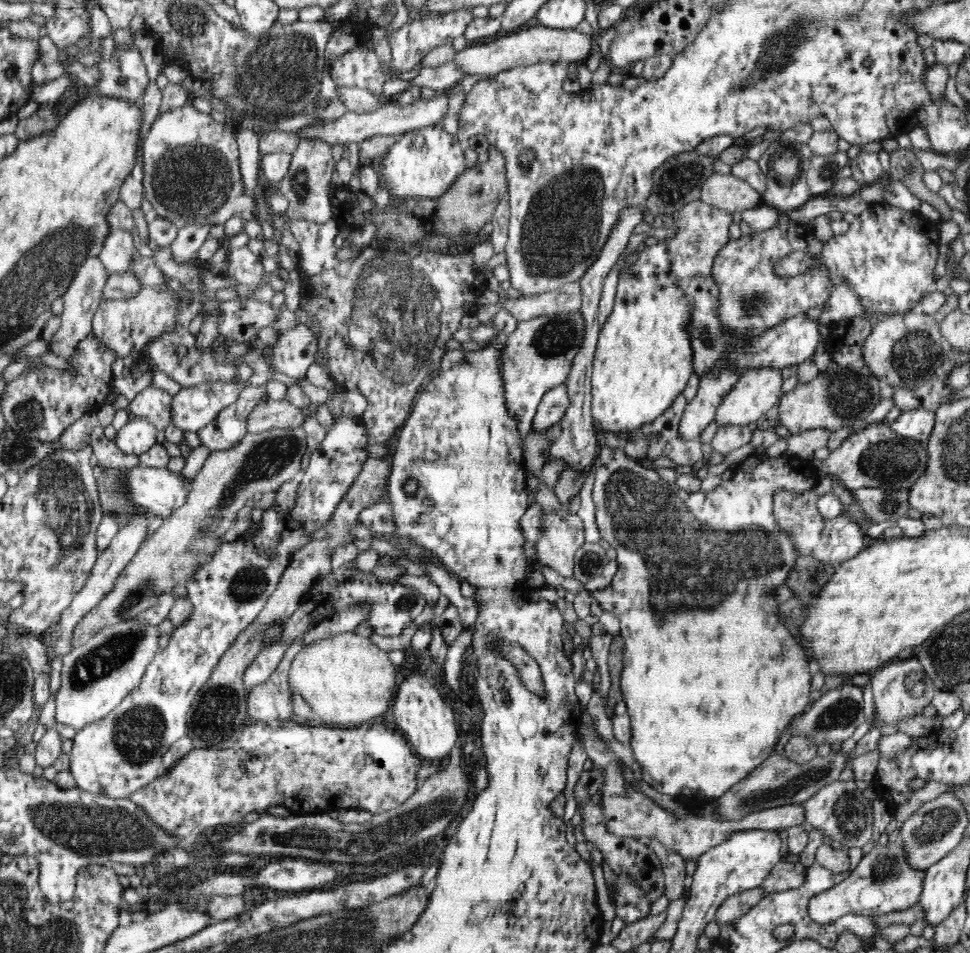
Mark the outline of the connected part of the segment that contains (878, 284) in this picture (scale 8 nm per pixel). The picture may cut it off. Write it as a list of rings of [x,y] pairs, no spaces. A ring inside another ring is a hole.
[[[882,202],[872,203],[849,225],[847,232],[834,235],[823,243],[818,258],[795,251],[780,258],[774,271],[778,277],[793,277],[824,265],[830,269],[830,290],[840,281],[848,281],[858,291],[862,314],[828,325],[824,344],[830,358],[838,364],[857,371],[865,370],[861,350],[873,326],[886,315],[910,312],[914,307],[919,309],[922,295],[934,282],[940,238],[938,229],[939,225],[922,216],[919,210],[909,212]]]

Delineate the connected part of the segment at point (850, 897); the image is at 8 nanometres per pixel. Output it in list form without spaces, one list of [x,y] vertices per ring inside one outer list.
[[[900,838],[886,846],[878,843],[861,858],[840,884],[810,899],[810,919],[818,925],[826,925],[849,913],[879,918],[881,915],[913,908],[921,899],[924,878],[926,878],[924,869],[910,867],[906,849]]]

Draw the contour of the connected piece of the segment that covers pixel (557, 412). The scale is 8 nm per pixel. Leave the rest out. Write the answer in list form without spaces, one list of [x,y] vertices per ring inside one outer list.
[[[567,381],[561,385],[550,387],[538,405],[531,430],[538,435],[546,433],[552,426],[564,419],[568,406],[570,406],[570,397],[568,397]]]

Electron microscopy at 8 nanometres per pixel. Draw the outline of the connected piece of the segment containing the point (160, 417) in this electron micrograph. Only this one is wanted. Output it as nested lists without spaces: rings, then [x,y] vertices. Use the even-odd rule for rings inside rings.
[[[150,385],[138,393],[126,409],[131,416],[144,418],[158,431],[164,431],[172,424],[172,399],[166,390]]]

